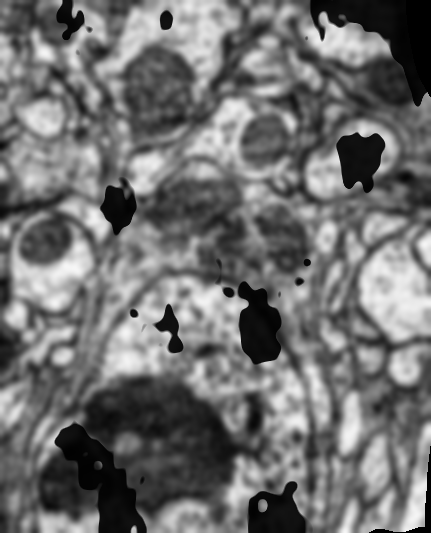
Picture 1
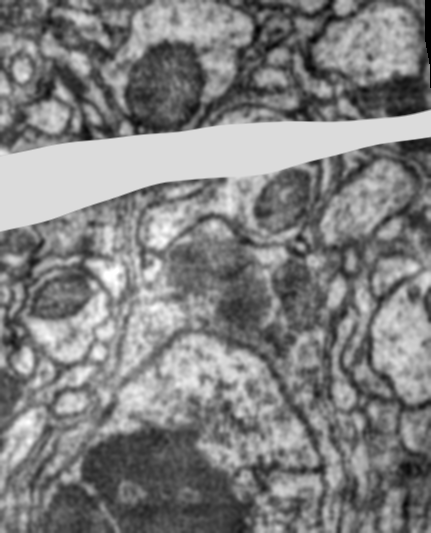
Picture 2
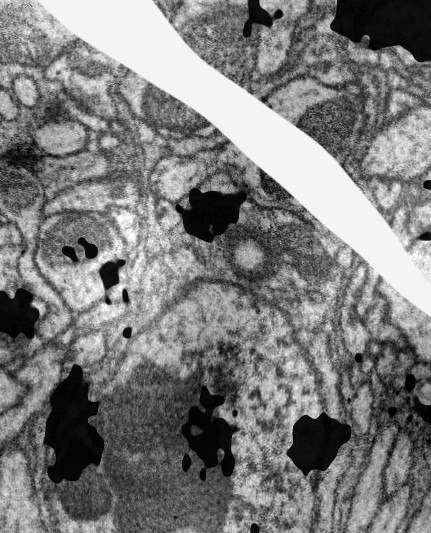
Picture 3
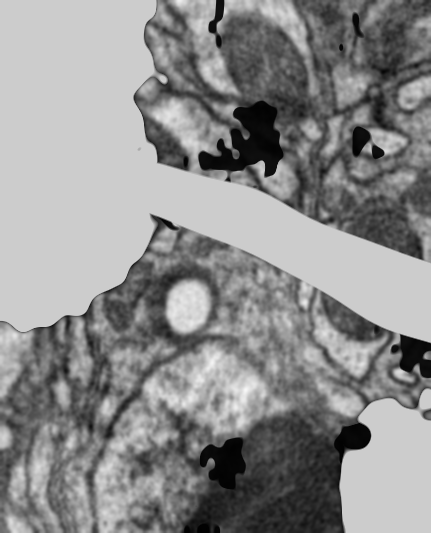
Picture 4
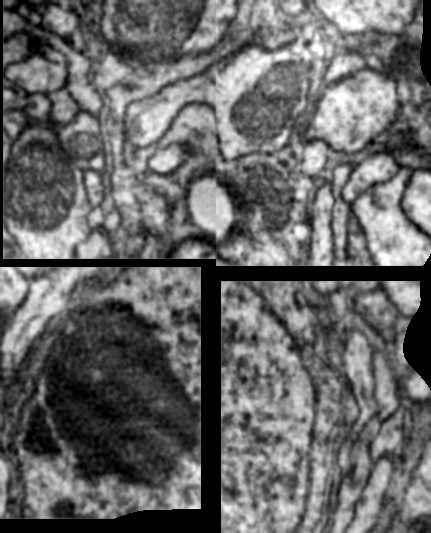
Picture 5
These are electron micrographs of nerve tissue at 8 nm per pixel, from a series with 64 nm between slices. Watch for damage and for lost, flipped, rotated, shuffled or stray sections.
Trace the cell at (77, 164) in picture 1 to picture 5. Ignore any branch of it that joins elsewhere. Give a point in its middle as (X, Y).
(65, 110)

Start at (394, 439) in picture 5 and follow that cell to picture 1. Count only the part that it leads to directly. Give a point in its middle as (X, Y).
(377, 519)

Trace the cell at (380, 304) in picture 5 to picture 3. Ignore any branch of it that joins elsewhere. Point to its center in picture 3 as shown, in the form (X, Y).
(394, 365)

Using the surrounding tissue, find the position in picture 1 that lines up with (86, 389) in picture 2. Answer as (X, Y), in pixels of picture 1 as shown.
(78, 339)

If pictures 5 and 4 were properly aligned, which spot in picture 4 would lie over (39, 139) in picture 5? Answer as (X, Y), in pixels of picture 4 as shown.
(379, 197)

